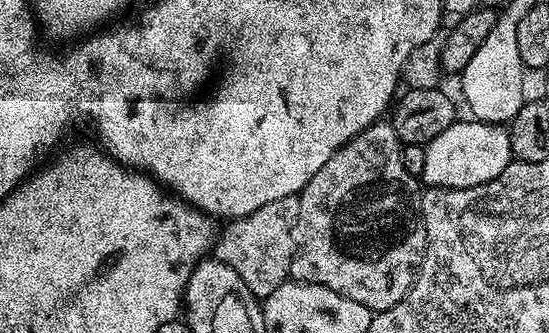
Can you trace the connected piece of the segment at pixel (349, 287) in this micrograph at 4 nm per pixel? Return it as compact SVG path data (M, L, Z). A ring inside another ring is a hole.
M391 123L371 124L362 130L362 134L350 138L350 142L339 148L330 162L306 182L298 194L298 218L292 227L291 279L326 286L350 298L350 302L366 306L374 314L402 302L404 295L412 289L416 270L424 260L426 230L420 216L422 188L417 177L406 174L401 147Z

